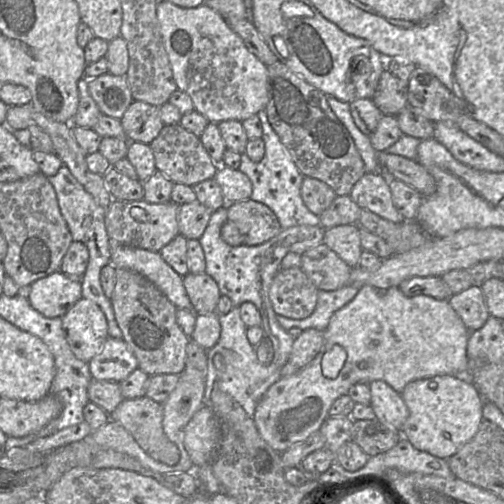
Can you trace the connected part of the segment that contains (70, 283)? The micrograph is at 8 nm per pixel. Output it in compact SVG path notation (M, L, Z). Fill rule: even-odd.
M57 270L34 281L24 293L31 306L45 317L62 317L82 298L81 280Z

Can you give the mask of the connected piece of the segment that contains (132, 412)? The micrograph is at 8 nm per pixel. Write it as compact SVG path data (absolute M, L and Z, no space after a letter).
M147 396L124 399L110 414L110 420L120 423L156 461L178 463L179 449L163 430L163 404Z

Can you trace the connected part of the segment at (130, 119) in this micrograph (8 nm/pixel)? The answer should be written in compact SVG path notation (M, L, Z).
M137 100L129 105L121 124L127 140L145 144L150 144L164 127L159 107Z

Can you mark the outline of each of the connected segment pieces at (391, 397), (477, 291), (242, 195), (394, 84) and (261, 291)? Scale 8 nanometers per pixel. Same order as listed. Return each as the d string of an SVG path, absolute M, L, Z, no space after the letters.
M373 381L368 385L371 392L370 407L377 420L401 433L401 428L409 415L401 394L384 381Z
M472 285L448 301L470 331L482 328L490 316L481 287Z
M220 164L214 178L221 187L227 203L250 199L252 182L239 169L233 169Z
M384 70L372 100L384 115L397 115L408 105L407 82Z
M223 206L212 212L208 225L198 239L205 256L205 273L210 275L218 284L220 293L227 295L234 306L243 302L252 302L257 308L260 303L262 313L266 313L270 330L273 334L277 328L281 329L288 337L291 335L277 321L277 314L273 310L269 298L269 289L274 276L281 269L281 262L289 252L302 255L308 249L323 243L325 229L321 225L297 225L282 229L276 236L261 244L248 246L231 246L221 237L221 229L227 220L227 206Z

